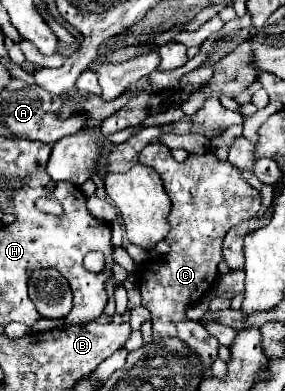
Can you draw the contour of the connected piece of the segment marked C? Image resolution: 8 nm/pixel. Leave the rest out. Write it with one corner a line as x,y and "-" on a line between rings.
149,143
139,153
139,161
153,167
161,175
165,191
173,203
169,211
171,231
165,237
171,251
163,255
163,261
145,263
139,271
143,305
151,311
153,339
159,341
167,335
179,337
193,353
205,359
205,367
211,367
217,359
219,341
211,337
201,323
189,321
185,311
187,307
199,303
201,297
215,287
219,277
217,263
223,259
223,237
229,227
253,217
261,209
261,195
241,179
239,171
231,163
219,161
211,151
205,155
189,155
183,163
179,163
171,157
169,147

